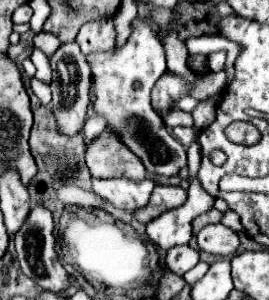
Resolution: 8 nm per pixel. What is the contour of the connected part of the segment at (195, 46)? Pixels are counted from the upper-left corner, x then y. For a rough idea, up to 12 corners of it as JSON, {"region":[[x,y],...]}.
{"region":[[219,34],[190,37],[189,54],[226,51],[226,83],[220,99],[232,85],[238,44]]}

